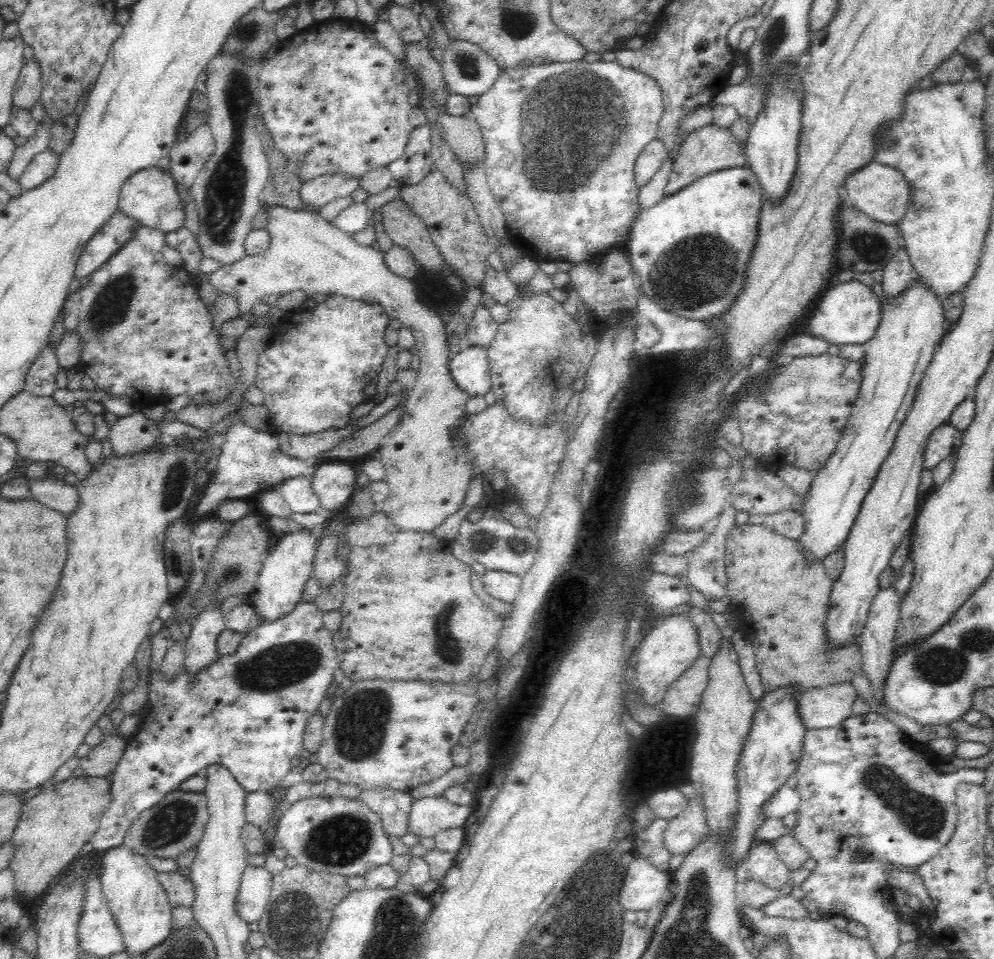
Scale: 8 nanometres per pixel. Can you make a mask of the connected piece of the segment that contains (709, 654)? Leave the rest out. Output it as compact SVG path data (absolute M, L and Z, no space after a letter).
M690 602L686 605L690 606L690 608L692 606L685 614L692 619L692 623L697 628L696 632L698 633L701 654L711 660L720 650L720 644L722 644L723 640L722 632L716 626L716 623L712 621L710 615L704 613L702 609L694 607Z

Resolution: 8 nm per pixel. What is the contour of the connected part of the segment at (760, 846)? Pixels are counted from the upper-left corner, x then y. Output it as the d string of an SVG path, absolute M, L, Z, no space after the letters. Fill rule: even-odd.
M772 842L752 844L737 866L746 874L745 880L760 882L778 892L784 890L788 880L791 880L791 870L777 857Z

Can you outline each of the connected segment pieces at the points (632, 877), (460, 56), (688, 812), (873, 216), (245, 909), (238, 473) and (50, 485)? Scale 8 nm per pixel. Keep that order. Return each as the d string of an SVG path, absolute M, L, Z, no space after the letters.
M626 852L621 863L627 867L622 880L622 888L620 888L620 896L618 896L618 901L624 910L634 910L634 912L645 910L648 912L661 903L669 904L674 891L670 871L657 869L646 857L636 856L633 860L632 852Z
M450 41L440 65L451 92L469 97L482 96L492 90L502 71L496 59L471 42Z
M697 795L695 799L688 801L690 804L681 816L664 823L667 830L663 834L663 845L671 856L687 855L706 833L706 817L701 796Z
M870 162L864 166L862 172L852 174L848 182L850 204L860 213L871 220L885 222L885 224L898 224L904 219L910 204L910 185L905 176L892 165L881 162Z
M247 866L236 896L236 913L255 927L262 918L271 894L272 875L263 866Z
M238 409L230 411L227 420L229 421L225 426L225 441L221 446L212 479L193 508L193 516L198 519L211 516L224 500L243 499L270 486L278 487L286 478L294 478L296 475L311 478L318 466L317 461L304 461L284 454L278 446L278 433L257 431L248 426L239 415Z
M50 478L29 480L29 482L33 498L44 506L66 517L76 512L80 502L80 493L76 485L67 484L65 481L57 482Z

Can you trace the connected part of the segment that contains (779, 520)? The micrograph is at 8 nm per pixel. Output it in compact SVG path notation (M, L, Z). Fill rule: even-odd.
M793 510L790 512L780 512L770 516L749 516L747 525L764 525L774 529L778 534L783 534L786 538L798 540L804 536L804 517Z

